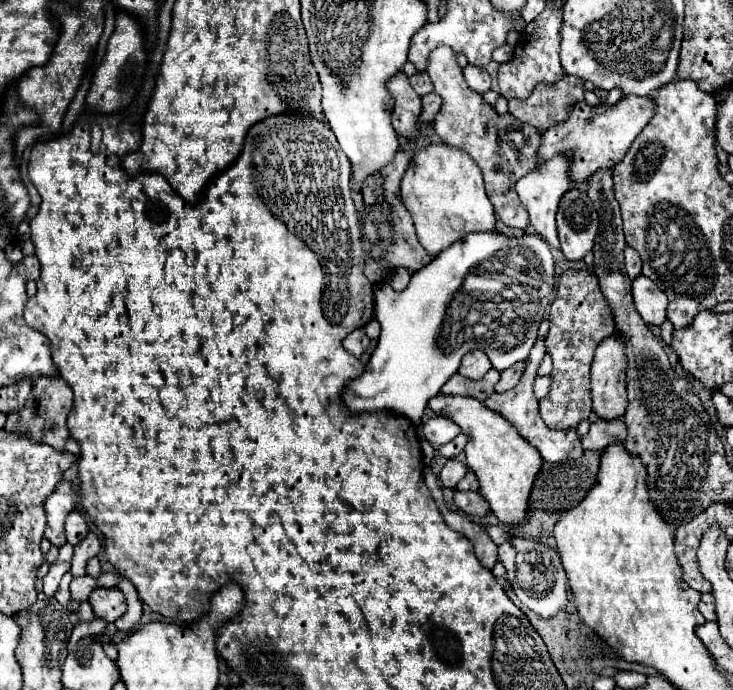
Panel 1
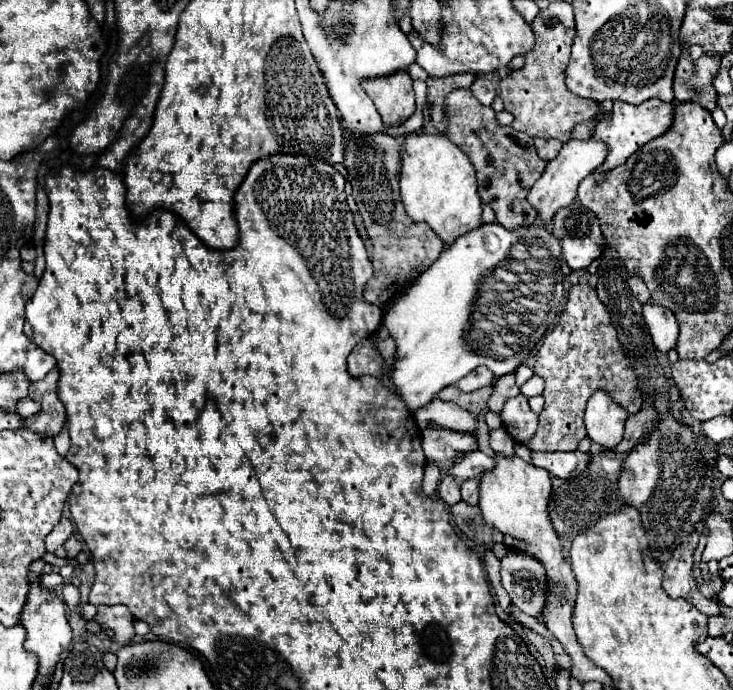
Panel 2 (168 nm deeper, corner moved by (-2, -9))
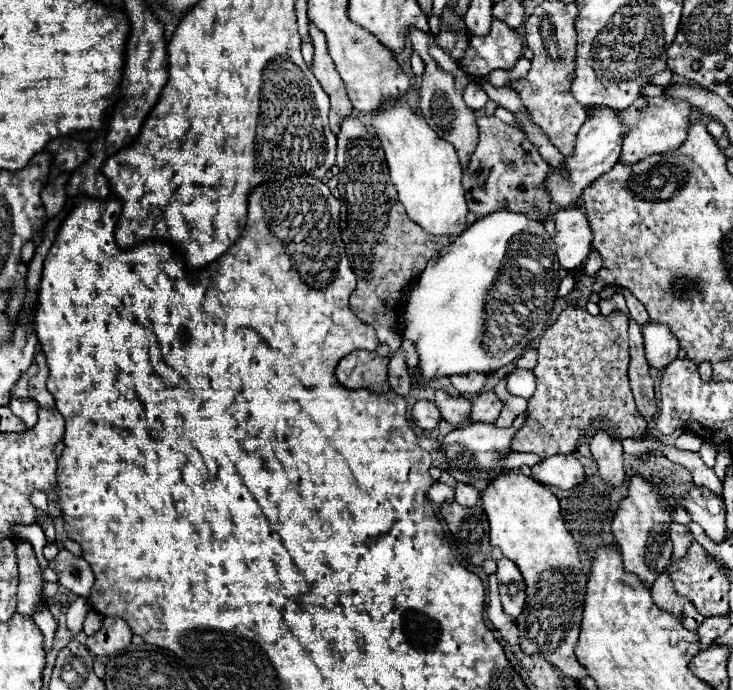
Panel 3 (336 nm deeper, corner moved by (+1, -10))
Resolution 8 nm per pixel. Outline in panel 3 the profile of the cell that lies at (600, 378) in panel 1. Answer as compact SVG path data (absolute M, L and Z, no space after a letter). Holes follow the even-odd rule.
M596 430L590 438L590 450L592 458L598 464L598 474L612 486L620 486L624 480L624 468L622 468L622 442L618 438L612 438L606 430Z

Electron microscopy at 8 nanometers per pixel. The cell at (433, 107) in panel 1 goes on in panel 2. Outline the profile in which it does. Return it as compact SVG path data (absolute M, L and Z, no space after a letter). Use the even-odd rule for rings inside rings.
M345 131L345 169L347 181L353 187L353 199L357 203L363 227L373 245L371 265L373 277L363 289L363 299L377 307L385 307L393 297L401 295L403 289L413 283L443 251L443 241L431 231L427 223L415 223L409 219L401 195L399 195L399 147L405 137L389 137L379 131L375 135L353 135Z

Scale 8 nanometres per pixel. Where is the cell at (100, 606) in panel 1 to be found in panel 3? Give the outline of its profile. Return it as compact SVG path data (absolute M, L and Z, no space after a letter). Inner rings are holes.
M106 616L102 628L88 638L86 646L96 656L108 656L124 650L132 642L130 626L120 616Z

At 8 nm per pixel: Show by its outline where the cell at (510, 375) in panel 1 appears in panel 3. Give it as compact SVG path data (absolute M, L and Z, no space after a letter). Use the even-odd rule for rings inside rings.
M494 390L480 392L472 402L472 414L470 418L474 422L494 422L504 408L504 402L494 394Z

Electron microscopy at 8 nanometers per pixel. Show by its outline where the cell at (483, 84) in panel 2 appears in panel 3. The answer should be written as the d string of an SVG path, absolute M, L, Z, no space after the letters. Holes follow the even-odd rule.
M470 82L466 88L464 88L464 102L472 108L472 110L480 110L484 108L484 104L488 102L488 96L486 92L482 92L482 86L478 82Z

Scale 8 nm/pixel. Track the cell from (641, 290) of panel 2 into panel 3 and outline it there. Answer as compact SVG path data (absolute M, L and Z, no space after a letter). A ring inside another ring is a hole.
M624 288L624 290L622 290L622 294L624 294L624 298L626 298L626 304L628 304L630 316L632 316L638 324L646 324L646 316L648 316L646 306L644 306L642 302L638 302L638 298L636 298L628 288Z

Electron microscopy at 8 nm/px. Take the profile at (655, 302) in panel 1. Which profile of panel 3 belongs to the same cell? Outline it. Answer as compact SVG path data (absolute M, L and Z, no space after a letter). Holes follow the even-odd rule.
M648 322L642 326L646 360L654 368L666 368L678 356L678 340L664 324Z

